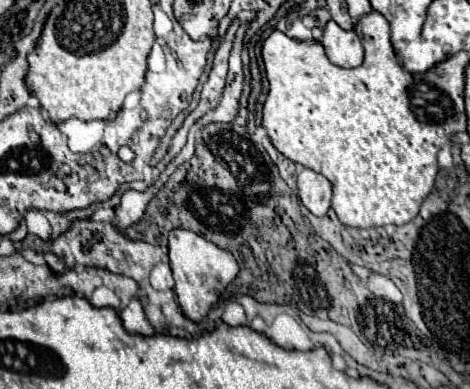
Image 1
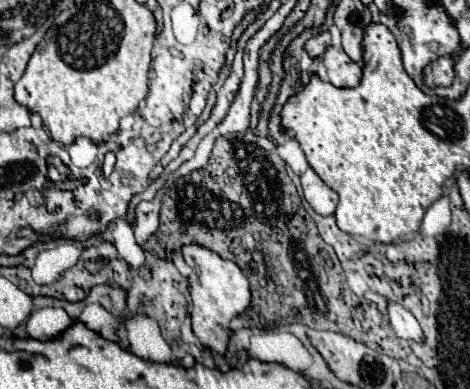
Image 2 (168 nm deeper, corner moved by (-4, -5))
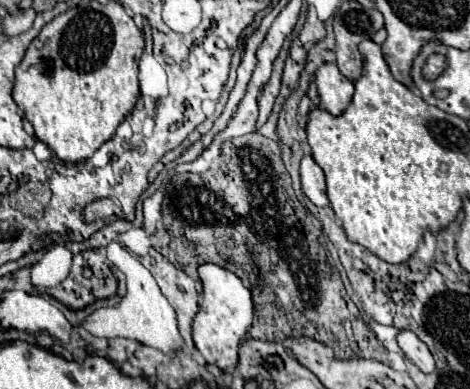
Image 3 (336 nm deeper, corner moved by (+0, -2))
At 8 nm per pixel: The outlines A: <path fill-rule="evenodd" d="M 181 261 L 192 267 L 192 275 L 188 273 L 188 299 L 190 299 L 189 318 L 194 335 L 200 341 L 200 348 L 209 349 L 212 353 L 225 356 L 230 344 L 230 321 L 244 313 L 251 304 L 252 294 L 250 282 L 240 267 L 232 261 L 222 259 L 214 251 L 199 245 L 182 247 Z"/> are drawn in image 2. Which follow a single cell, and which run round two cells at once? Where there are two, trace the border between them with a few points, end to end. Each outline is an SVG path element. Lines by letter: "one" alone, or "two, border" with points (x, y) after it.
A: one

